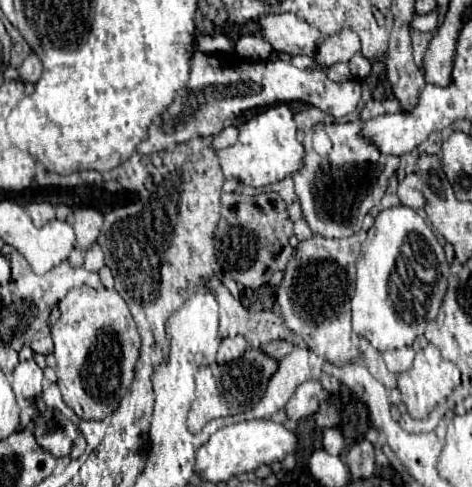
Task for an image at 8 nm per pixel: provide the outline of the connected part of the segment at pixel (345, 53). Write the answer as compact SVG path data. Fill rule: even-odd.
M341 28L341 32L321 40L315 60L323 66L331 66L337 62L349 62L357 52L361 52L357 32L353 32L351 28Z

